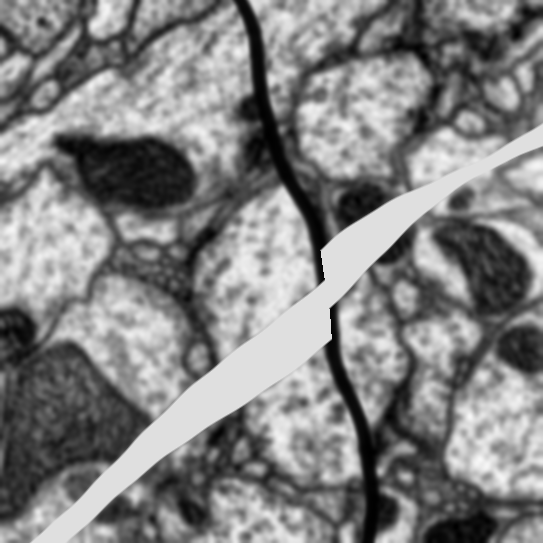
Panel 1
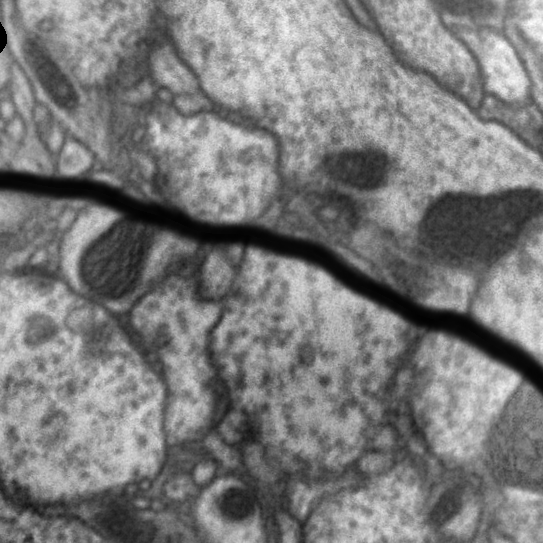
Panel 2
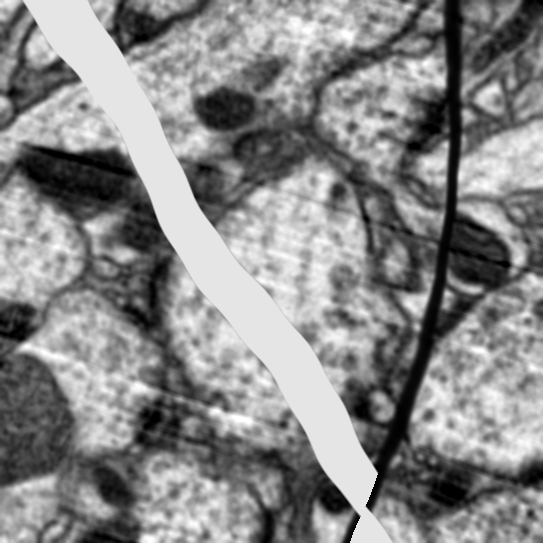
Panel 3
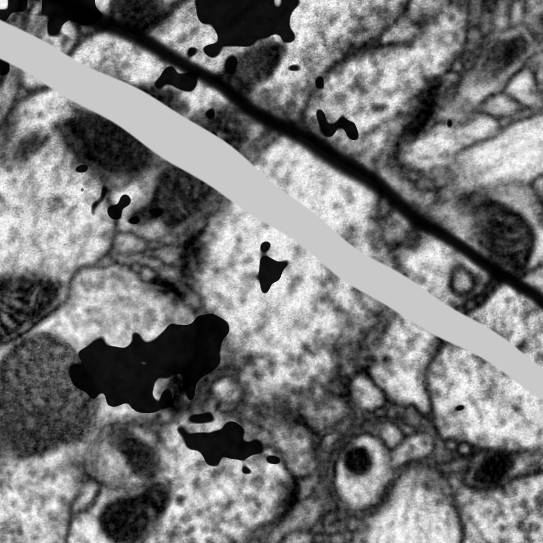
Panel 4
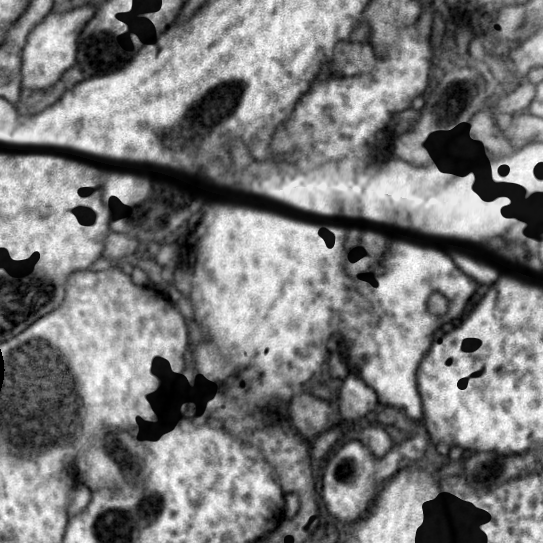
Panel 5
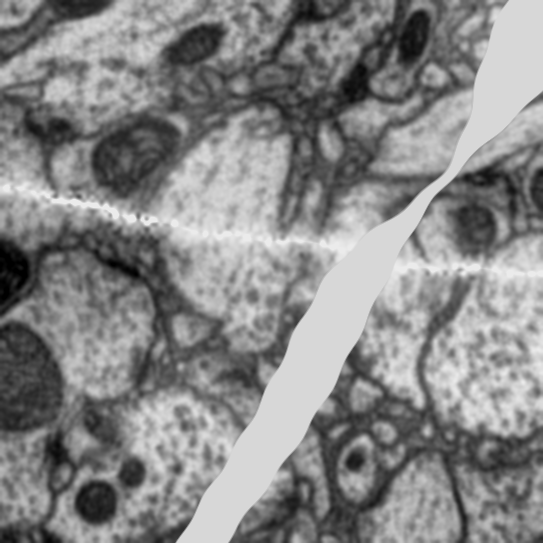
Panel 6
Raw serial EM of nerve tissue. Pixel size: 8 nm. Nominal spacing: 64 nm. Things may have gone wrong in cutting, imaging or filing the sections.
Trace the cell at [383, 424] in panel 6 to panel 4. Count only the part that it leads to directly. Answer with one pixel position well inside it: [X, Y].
[388, 432]

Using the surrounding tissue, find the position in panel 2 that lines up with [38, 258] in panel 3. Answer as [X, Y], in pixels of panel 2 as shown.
[519, 317]

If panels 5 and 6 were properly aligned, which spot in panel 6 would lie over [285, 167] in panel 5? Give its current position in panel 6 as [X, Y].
[264, 103]

